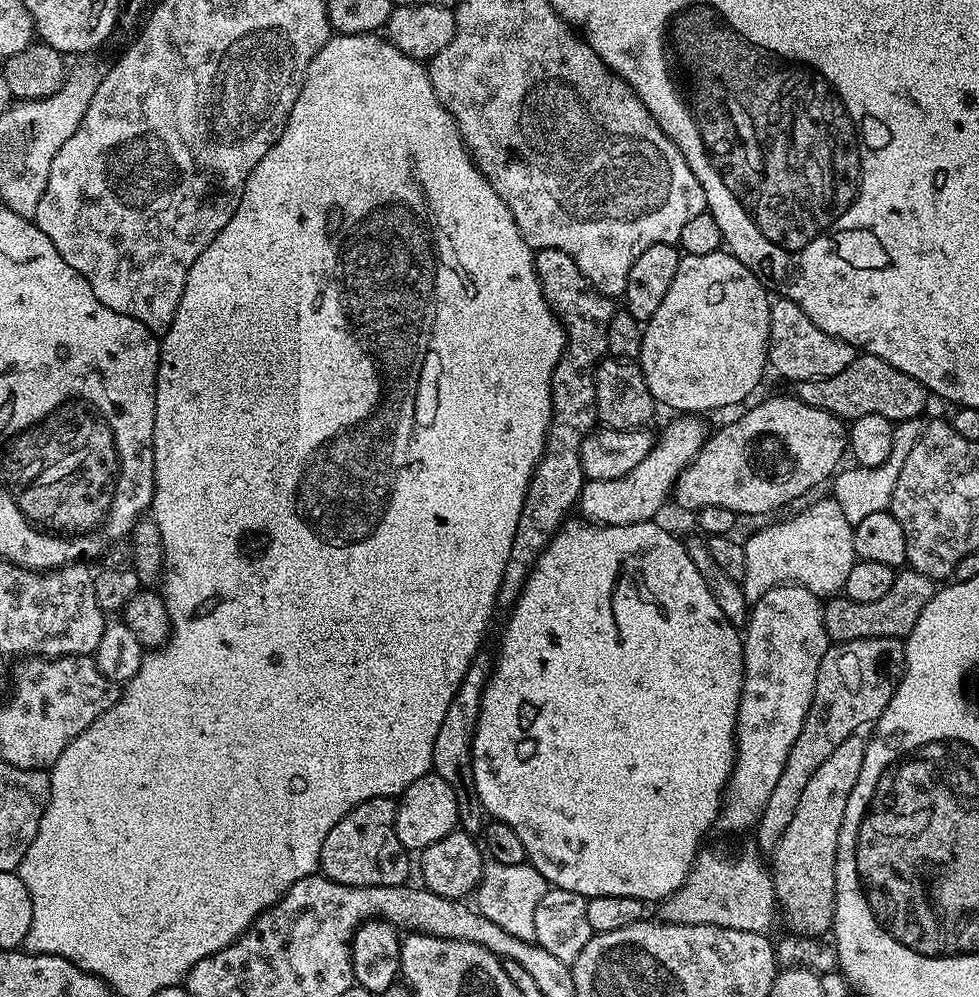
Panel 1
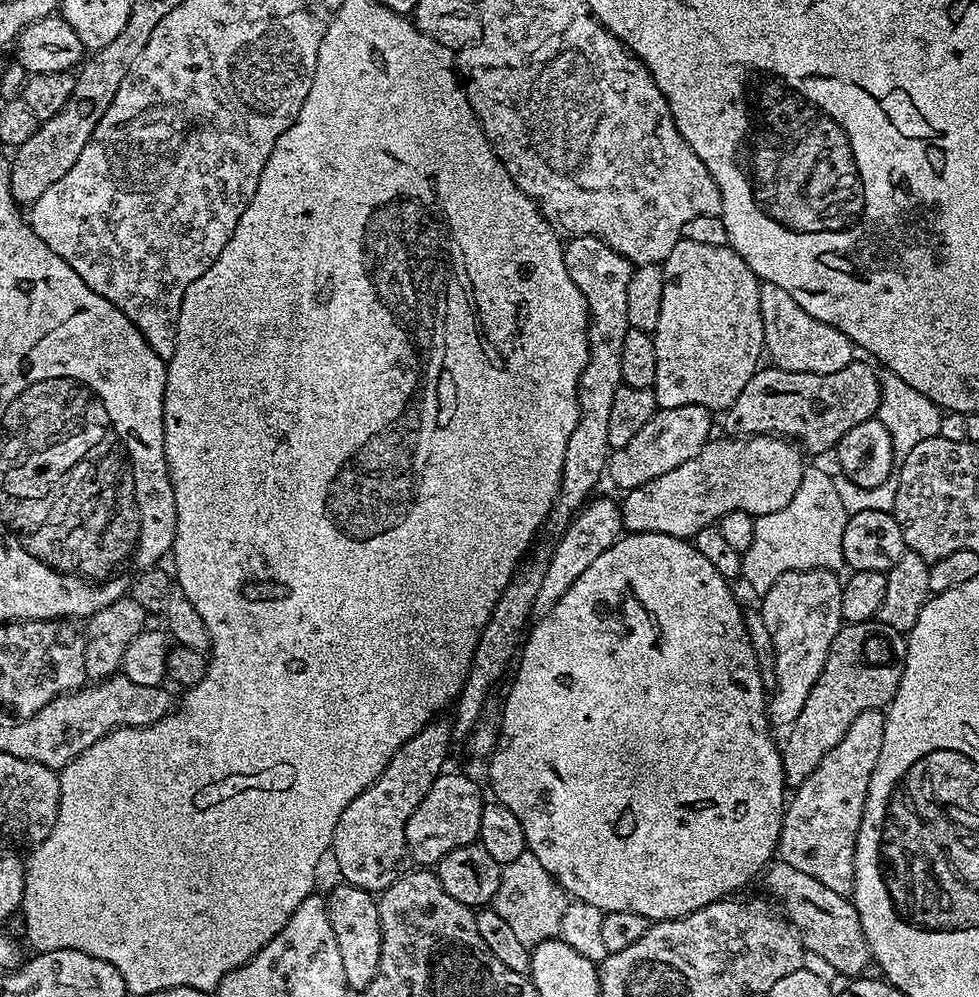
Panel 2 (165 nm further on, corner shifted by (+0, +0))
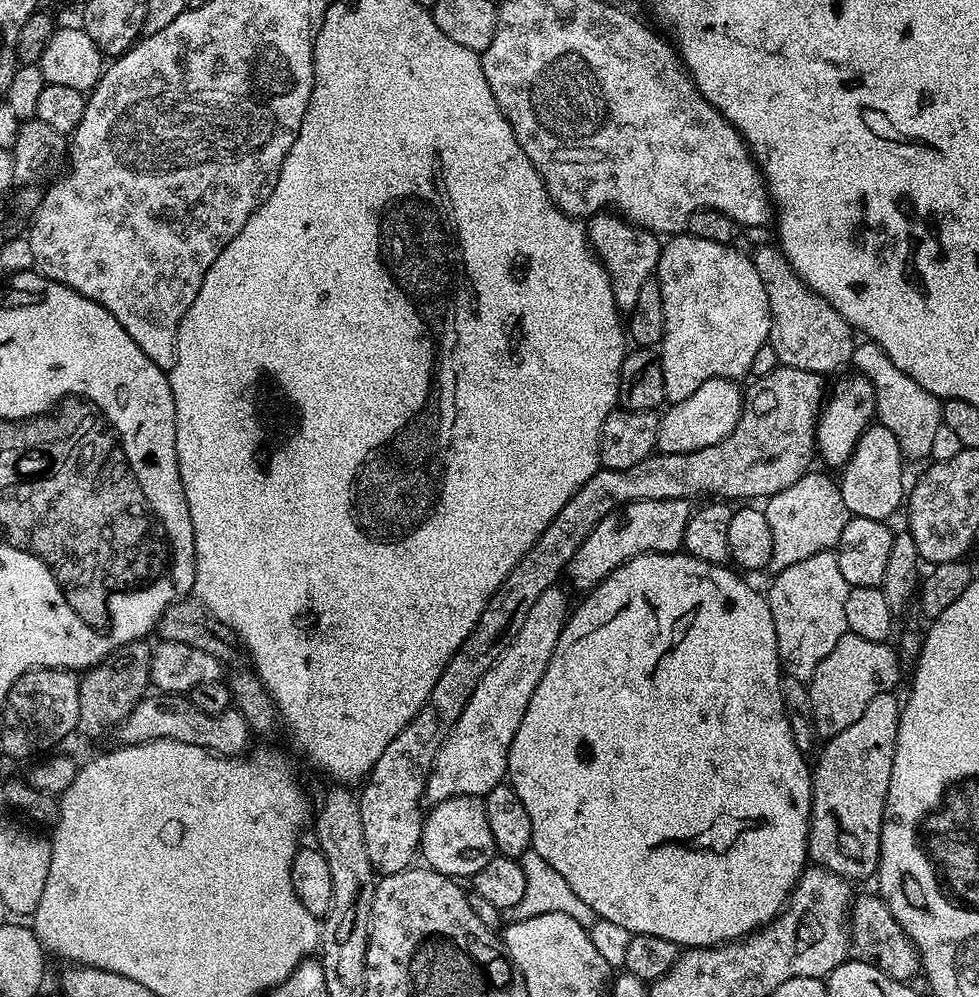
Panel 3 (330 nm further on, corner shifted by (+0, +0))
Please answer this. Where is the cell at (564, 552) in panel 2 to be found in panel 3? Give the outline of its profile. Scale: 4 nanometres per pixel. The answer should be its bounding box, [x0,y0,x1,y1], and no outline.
[424,586,570,805]

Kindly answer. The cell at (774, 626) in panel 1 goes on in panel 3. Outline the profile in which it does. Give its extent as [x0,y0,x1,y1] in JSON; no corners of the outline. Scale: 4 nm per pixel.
[766,551,849,682]

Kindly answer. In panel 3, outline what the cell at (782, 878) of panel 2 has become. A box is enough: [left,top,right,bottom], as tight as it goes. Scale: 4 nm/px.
[850,894,921,981]

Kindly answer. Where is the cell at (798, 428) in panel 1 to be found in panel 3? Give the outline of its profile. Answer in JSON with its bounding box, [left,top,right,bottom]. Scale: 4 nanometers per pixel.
[567,500,694,590]

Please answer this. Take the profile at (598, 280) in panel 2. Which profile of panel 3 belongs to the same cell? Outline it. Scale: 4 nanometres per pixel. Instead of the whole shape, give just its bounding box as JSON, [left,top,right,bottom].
[586,210,661,313]

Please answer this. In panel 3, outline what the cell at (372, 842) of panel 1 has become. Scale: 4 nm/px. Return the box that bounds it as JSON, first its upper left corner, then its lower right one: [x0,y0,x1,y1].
[358,366,826,877]

